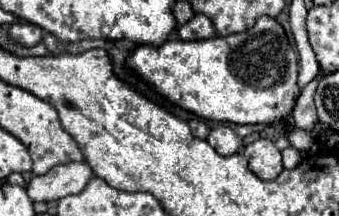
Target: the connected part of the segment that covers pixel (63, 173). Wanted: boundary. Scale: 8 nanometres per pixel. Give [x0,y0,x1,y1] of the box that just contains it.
[27,162,93,200]

